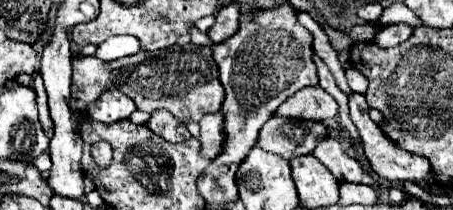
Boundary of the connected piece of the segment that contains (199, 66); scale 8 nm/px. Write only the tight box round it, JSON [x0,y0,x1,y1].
[71,43,225,123]

